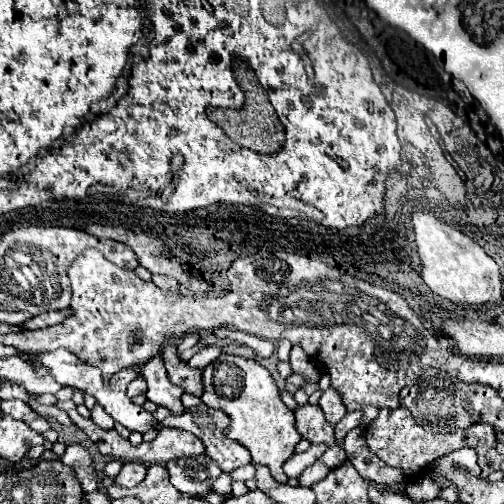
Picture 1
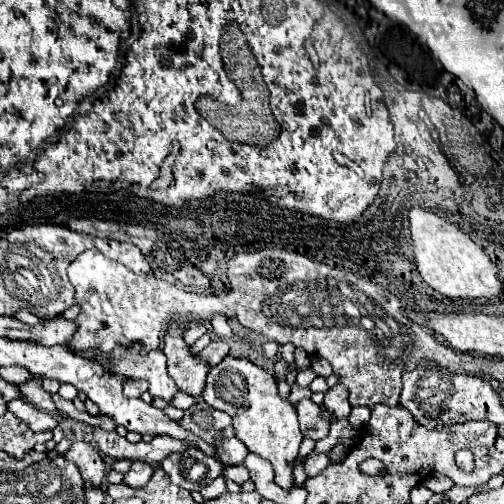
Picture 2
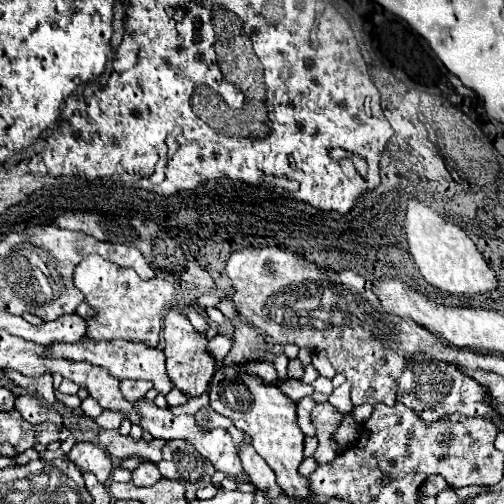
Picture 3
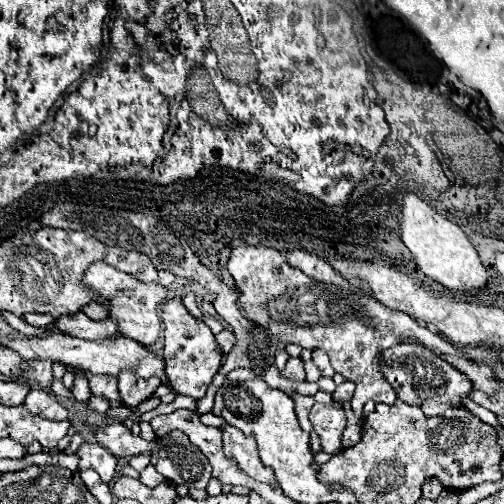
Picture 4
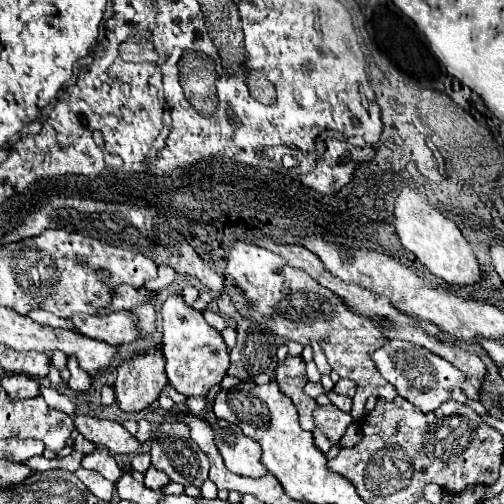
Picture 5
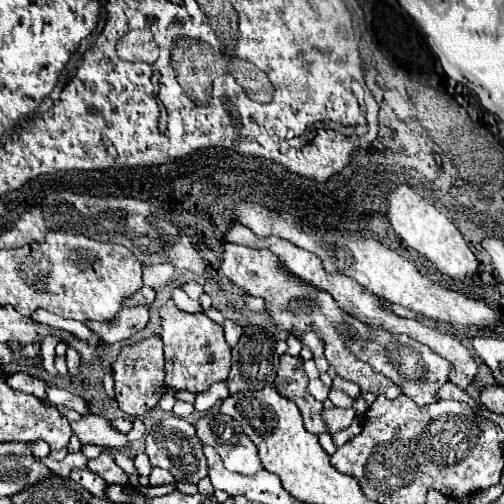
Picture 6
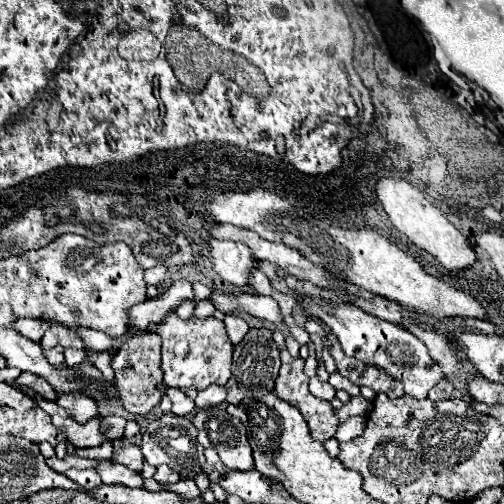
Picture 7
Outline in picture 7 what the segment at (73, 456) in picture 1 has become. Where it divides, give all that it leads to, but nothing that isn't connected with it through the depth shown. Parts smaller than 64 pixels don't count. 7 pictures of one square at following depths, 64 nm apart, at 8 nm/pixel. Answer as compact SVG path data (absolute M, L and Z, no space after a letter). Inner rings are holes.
M102 460L96 470L100 472L100 478L106 484L122 484L122 486L128 486L128 488L144 488L142 474L140 472L132 472L126 466L110 464L108 460Z

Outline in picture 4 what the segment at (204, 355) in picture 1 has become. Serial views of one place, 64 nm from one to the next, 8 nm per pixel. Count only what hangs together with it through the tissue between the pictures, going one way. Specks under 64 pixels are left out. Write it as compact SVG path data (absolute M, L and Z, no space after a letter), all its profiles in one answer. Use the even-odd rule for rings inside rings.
M222 330L222 332L216 336L216 340L218 340L218 344L222 346L222 352L228 354L230 348L234 346L234 342L236 342L236 336L234 336L232 330Z

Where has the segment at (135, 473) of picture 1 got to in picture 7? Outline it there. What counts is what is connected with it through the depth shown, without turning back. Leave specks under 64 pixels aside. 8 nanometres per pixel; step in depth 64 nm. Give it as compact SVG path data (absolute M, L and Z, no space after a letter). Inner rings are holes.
M162 464L162 466L158 468L158 472L156 472L154 480L164 482L164 484L168 484L168 482L172 484L172 482L178 482L178 480L180 480L180 474L178 474L174 468L170 468L168 464Z

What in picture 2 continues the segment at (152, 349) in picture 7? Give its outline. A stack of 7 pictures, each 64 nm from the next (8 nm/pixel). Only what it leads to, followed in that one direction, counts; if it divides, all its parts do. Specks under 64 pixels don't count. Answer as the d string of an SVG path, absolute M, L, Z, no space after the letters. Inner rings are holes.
M130 380L124 384L124 396L128 396L128 398L138 398L146 390L148 390L146 380Z

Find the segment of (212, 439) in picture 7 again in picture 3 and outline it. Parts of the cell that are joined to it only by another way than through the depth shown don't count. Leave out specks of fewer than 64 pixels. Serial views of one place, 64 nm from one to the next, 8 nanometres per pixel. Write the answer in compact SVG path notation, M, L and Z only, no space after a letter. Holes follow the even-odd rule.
M230 426L228 428L230 436L234 438L234 442L240 446L238 456L242 460L242 466L246 470L246 474L252 478L252 482L260 488L260 490L268 490L270 496L280 496L280 486L274 482L274 472L272 468L264 462L264 458L258 456L258 452L252 448L252 444L246 442L246 434L240 432L238 428Z

